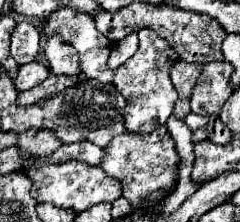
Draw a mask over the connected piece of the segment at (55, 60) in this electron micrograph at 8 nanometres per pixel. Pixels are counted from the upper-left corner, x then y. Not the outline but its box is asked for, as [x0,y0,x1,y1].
[44,35,80,75]

